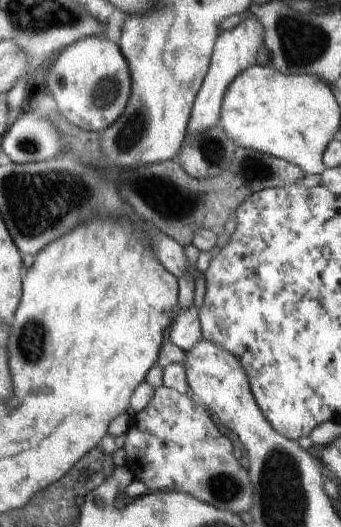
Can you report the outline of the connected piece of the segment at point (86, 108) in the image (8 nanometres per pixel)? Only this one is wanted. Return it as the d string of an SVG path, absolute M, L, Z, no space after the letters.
M90 36L66 46L51 62L47 84L58 111L69 124L94 133L103 132L123 114L131 92L131 74L117 44Z

